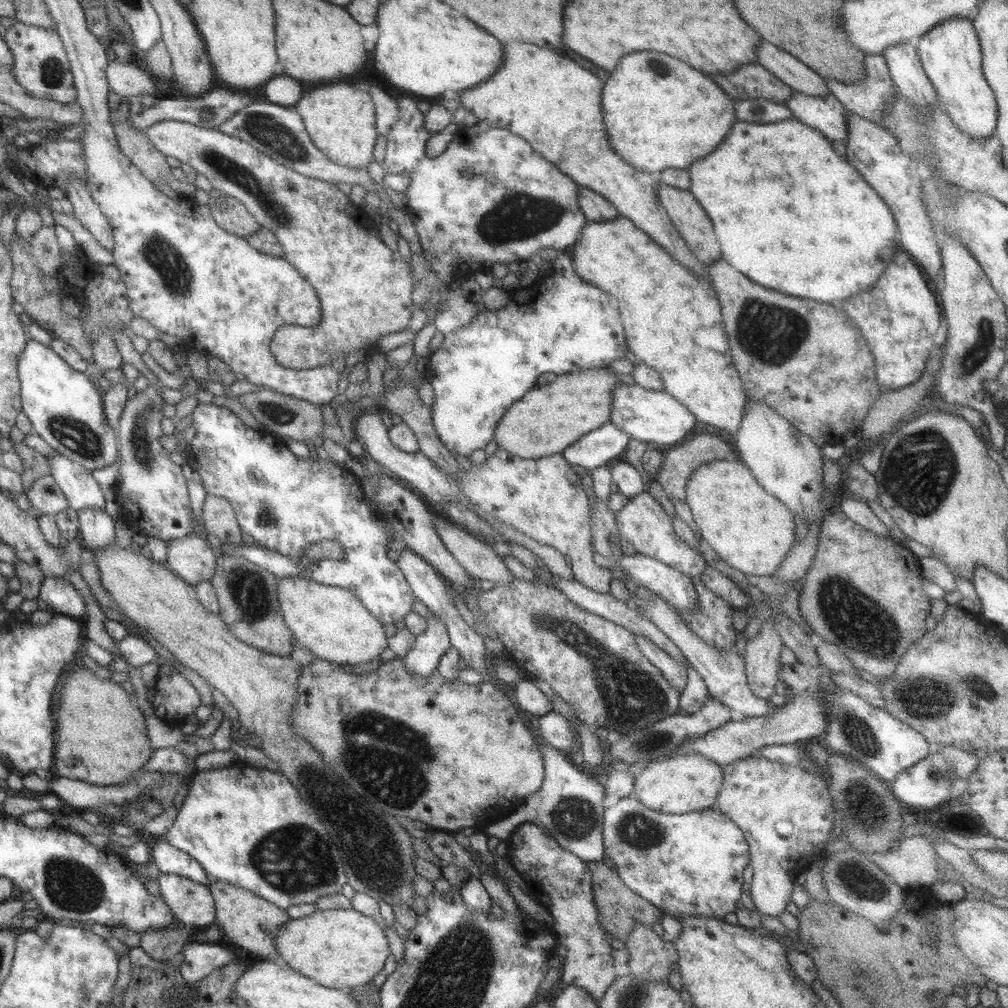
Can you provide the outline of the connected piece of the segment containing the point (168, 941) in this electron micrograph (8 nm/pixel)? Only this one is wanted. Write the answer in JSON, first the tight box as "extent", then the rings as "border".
{"extent":[139,924,190,961],"border":[[[182,924],[164,928],[164,930],[150,930],[141,934],[139,948],[155,961],[174,958],[188,944],[190,929]]]}

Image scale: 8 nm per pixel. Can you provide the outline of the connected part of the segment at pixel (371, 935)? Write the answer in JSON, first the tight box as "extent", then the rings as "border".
{"extent":[276,910,390,990],"border":[[[316,910],[304,918],[290,919],[276,931],[280,962],[328,988],[355,990],[378,974],[390,956],[382,928],[356,910]]]}

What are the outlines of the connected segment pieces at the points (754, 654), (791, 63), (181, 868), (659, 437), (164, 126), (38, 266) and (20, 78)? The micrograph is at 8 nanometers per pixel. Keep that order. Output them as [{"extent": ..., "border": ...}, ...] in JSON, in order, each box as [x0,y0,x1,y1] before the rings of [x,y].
[{"extent":[745,621,785,700],"border":[[[772,621],[762,623],[758,634],[748,639],[745,648],[745,674],[756,697],[769,700],[775,694],[780,668],[780,651],[785,648],[779,630]]]},{"extent":[758,42,831,97],"border":[[[762,42],[758,48],[758,63],[775,74],[794,90],[826,97],[831,90],[825,85],[825,78],[792,54],[776,48],[770,42]]]},{"extent":[150,841,210,886],"border":[[[161,841],[151,848],[150,860],[157,864],[160,873],[169,873],[193,882],[208,886],[210,877],[203,866],[187,852],[172,846],[168,841]]]},{"extent":[609,383,700,448],"border":[[[620,383],[614,389],[609,422],[634,440],[642,443],[654,442],[663,448],[685,441],[700,426],[696,417],[682,403],[678,403],[676,398],[663,391],[648,390],[636,383]]]},{"extent":[145,119,414,372],"border":[[[168,119],[155,122],[152,126],[145,128],[145,135],[162,154],[166,156],[174,156],[174,158],[177,158],[181,163],[193,166],[194,170],[197,170],[198,173],[203,174],[208,180],[210,180],[214,189],[224,195],[236,198],[242,203],[262,227],[272,231],[272,234],[276,236],[278,242],[283,246],[283,257],[315,288],[315,291],[319,296],[321,319],[319,320],[319,323],[313,327],[286,326],[284,328],[278,328],[270,343],[271,353],[274,355],[278,364],[281,364],[284,368],[299,369],[301,372],[305,372],[318,366],[322,366],[332,361],[334,358],[337,358],[337,356],[350,356],[352,352],[360,350],[361,348],[365,348],[366,360],[369,360],[376,352],[380,352],[378,340],[380,340],[382,336],[386,336],[387,334],[390,334],[390,332],[404,331],[408,328],[411,318],[413,317],[414,305],[413,300],[411,299],[414,279],[411,270],[409,269],[409,264],[400,257],[399,252],[394,252],[382,240],[381,232],[378,231],[376,224],[372,222],[372,216],[366,213],[364,207],[350,202],[350,198],[346,196],[346,194],[343,194],[334,183],[326,182],[324,180],[316,180],[298,174],[298,172],[290,170],[290,168],[286,168],[285,166],[282,166],[282,164],[278,164],[278,162],[272,160],[269,156],[252,148],[247,142],[220,132],[216,128],[205,128],[196,126],[189,122]]]},{"extent":[11,225,93,361],"border":[[[55,225],[43,226],[28,240],[16,237],[11,246],[11,259],[13,262],[13,275],[11,278],[11,291],[13,299],[20,303],[36,323],[73,346],[83,359],[91,361],[93,358],[93,345],[89,344],[84,334],[80,319],[61,315],[60,293],[48,293],[42,285],[41,274],[59,277],[62,272],[61,244],[58,242]]]},{"extent":[4,21,77,104],"border":[[[17,21],[4,34],[6,45],[14,57],[11,73],[16,82],[34,98],[55,100],[62,104],[72,104],[77,100],[77,90],[67,53],[55,29],[46,30]]]}]

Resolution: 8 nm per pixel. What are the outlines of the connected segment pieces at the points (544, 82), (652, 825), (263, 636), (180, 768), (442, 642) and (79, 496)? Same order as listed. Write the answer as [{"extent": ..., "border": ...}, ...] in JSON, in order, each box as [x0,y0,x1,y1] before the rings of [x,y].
[{"extent":[460,40,709,278],"border":[[[512,40],[504,44],[504,62],[499,64],[498,72],[482,80],[472,88],[460,91],[462,108],[470,110],[480,121],[487,121],[490,126],[505,128],[524,140],[546,160],[555,164],[574,183],[584,186],[601,194],[609,200],[619,212],[620,216],[630,219],[640,230],[660,244],[668,254],[678,260],[682,266],[689,268],[696,276],[709,278],[709,270],[701,260],[687,247],[684,237],[670,220],[667,210],[659,201],[658,182],[660,174],[644,172],[630,166],[621,156],[618,156],[610,146],[604,124],[602,124],[602,80],[588,72],[586,68],[578,66],[574,60],[554,52],[540,48],[530,42]]]},{"extent":[602,794,751,919],"border":[[[631,794],[609,802],[603,814],[602,834],[605,856],[614,861],[622,883],[664,914],[676,919],[698,915],[722,919],[741,907],[743,871],[751,862],[751,852],[740,827],[720,809],[666,814],[646,808]]]},{"extent":[210,554,298,656],"border":[[[237,554],[217,557],[214,576],[210,582],[219,602],[219,615],[230,632],[242,642],[276,656],[289,656],[298,640],[283,621],[277,595],[278,577],[269,570]]]},{"extent":[132,747,194,778],"border":[[[177,747],[159,748],[151,754],[143,769],[136,773],[136,776],[132,776],[132,778],[138,778],[147,772],[156,771],[166,773],[174,771],[188,776],[194,774],[194,759],[184,756]]]},{"extent":[402,614,451,676],"border":[[[436,614],[427,618],[427,627],[422,634],[417,635],[410,652],[402,658],[408,674],[412,676],[430,676],[436,672],[440,658],[451,646],[451,640],[446,623]]]},{"extent":[48,453,105,510],"border":[[[62,453],[48,457],[50,475],[62,489],[74,510],[105,508],[105,496],[94,476],[82,464],[66,458]]]}]

